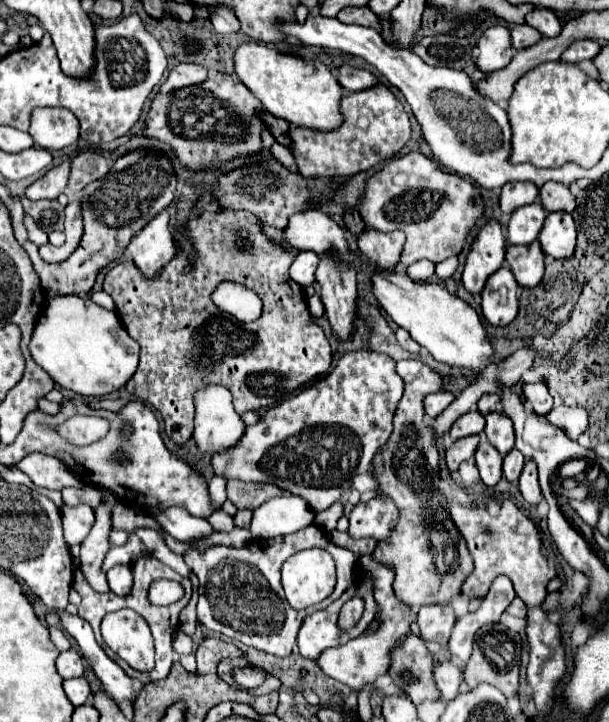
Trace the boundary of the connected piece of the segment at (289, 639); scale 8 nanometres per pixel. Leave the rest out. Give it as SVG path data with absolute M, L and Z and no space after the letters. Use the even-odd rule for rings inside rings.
M309 525L287 537L273 539L251 539L241 549L213 545L205 551L195 547L185 551L185 563L199 577L199 603L197 603L197 621L211 631L227 635L243 645L255 647L259 651L271 653L275 657L289 657L295 645L297 631L307 615L317 609L325 609L329 603L341 597L341 593L355 581L355 565L359 565L359 557L343 547L337 547L329 541L329 537L317 525ZM309 547L327 547L337 565L337 585L335 591L321 601L319 605L311 605L307 609L291 609L287 605L283 585L279 581L279 569L287 561L287 557L309 549Z

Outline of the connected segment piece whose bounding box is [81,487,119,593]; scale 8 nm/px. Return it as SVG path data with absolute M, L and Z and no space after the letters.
M97 487L101 493L101 505L95 509L95 525L91 533L81 543L81 571L89 585L99 593L109 593L109 585L105 579L105 573L101 573L101 563L105 559L105 553L109 551L109 533L111 533L111 515L113 507L119 503L113 493L107 493L107 489Z

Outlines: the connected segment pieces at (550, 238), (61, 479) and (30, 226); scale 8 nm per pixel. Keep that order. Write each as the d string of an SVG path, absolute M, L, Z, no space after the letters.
M549 213L539 233L545 255L553 259L571 257L575 249L575 221L569 213Z
M31 453L11 467L21 469L38 487L60 490L63 487L75 487L75 489L85 487L85 483L79 481L79 477L75 477L75 471L67 469L67 465L63 461L59 461L51 455Z
M25 215L25 227L27 227L27 231L29 231L29 239L31 239L35 245L47 243L47 233L43 233L43 231L35 225L35 221L31 221L29 215Z

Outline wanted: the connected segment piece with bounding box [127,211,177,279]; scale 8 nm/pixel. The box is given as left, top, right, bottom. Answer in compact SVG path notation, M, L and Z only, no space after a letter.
M167 211L159 213L127 247L135 267L149 279L157 277L177 251L167 223L169 213Z

